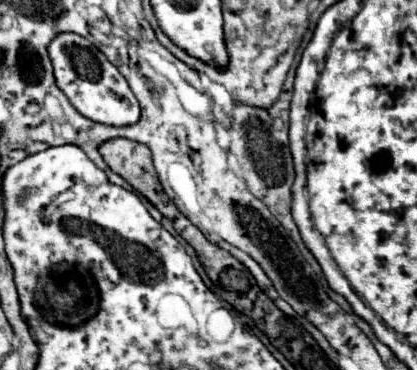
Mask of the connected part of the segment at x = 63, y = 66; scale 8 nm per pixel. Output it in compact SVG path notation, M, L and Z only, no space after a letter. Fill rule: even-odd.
M71 32L59 34L49 44L49 56L53 60L59 90L69 98L69 102L81 116L117 128L137 124L137 120L141 118L141 108L127 80L87 38Z

